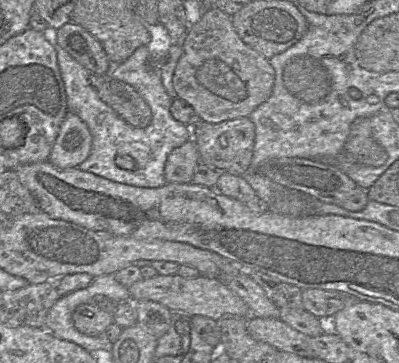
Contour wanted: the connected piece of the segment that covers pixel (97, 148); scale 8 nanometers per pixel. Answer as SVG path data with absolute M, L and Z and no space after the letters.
M47 28L42 31L45 37L54 45L57 53L57 62L64 82L68 111L76 114L86 123L92 136L91 151L87 159L79 164L77 168L82 171L93 173L113 182L132 185L144 188L158 188L166 183L164 168L169 154L177 147L183 145L192 138L191 126L176 120L172 114L168 115L168 120L162 118L160 112L159 125L156 127L156 112L152 104L144 96L144 100L149 104L152 112L152 120L145 128L136 128L121 119L109 106L107 106L97 95L90 84L91 73L72 58L64 49L54 42L54 34L57 29Z

